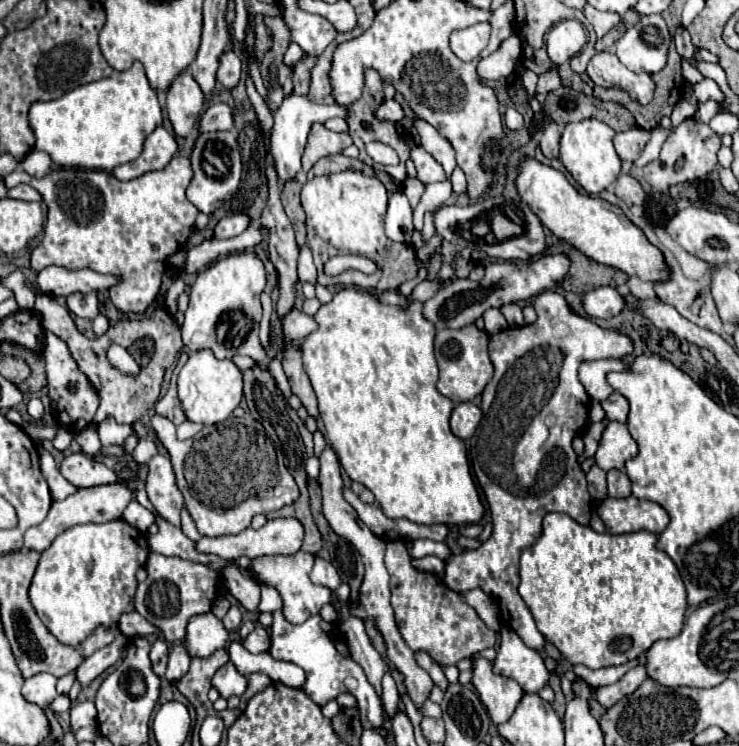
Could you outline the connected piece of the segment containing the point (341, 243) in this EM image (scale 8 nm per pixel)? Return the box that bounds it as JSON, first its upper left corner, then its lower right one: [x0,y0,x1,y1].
[300,169,418,291]

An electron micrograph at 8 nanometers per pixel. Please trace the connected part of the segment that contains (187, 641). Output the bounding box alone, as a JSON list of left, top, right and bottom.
[182,611,228,659]

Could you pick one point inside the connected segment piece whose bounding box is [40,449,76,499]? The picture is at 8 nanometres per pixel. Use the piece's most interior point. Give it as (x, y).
(59, 488)

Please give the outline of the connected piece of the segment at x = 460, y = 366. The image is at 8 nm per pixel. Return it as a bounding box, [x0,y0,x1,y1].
[434,325,492,405]

